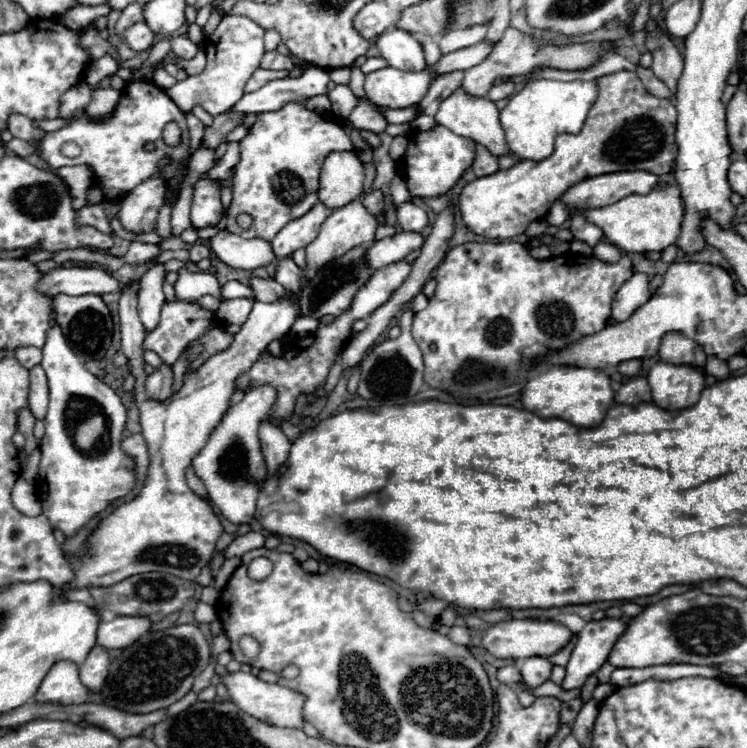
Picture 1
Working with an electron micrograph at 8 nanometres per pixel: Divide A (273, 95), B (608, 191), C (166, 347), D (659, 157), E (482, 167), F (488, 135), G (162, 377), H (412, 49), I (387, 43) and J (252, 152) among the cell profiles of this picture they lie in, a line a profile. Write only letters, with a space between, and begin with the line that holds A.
A
B
C
D
E
F
G
H I
J

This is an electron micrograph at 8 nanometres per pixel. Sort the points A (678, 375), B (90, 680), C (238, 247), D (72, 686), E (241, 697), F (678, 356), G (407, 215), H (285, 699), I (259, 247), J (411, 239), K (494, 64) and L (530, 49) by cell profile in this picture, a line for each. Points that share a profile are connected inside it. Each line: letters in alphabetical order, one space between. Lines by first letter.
A
B
C I
D
E H
F
G
J
K L

